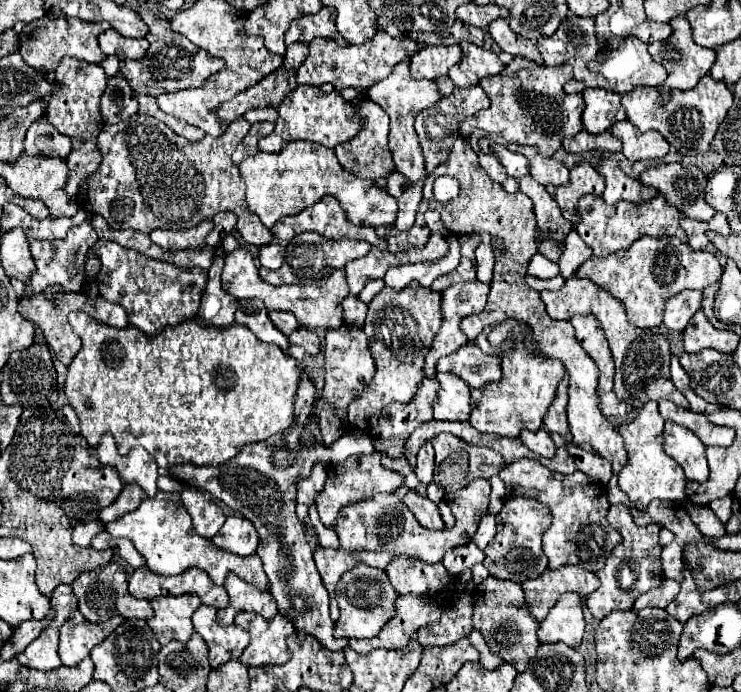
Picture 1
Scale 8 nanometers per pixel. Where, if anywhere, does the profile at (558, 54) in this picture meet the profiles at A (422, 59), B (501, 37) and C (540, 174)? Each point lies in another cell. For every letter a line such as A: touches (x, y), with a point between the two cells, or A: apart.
A: apart
B: touches (539, 52)
C: apart

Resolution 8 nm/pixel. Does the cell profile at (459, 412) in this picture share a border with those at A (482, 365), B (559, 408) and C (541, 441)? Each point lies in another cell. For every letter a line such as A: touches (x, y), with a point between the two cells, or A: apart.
A: touches (457, 376)
B: apart
C: apart

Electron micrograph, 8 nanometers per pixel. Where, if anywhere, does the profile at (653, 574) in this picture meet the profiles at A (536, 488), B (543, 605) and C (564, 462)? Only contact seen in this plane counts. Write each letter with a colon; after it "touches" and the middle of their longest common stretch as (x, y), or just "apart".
A: touches (616, 544)
B: touches (596, 588)
C: apart

